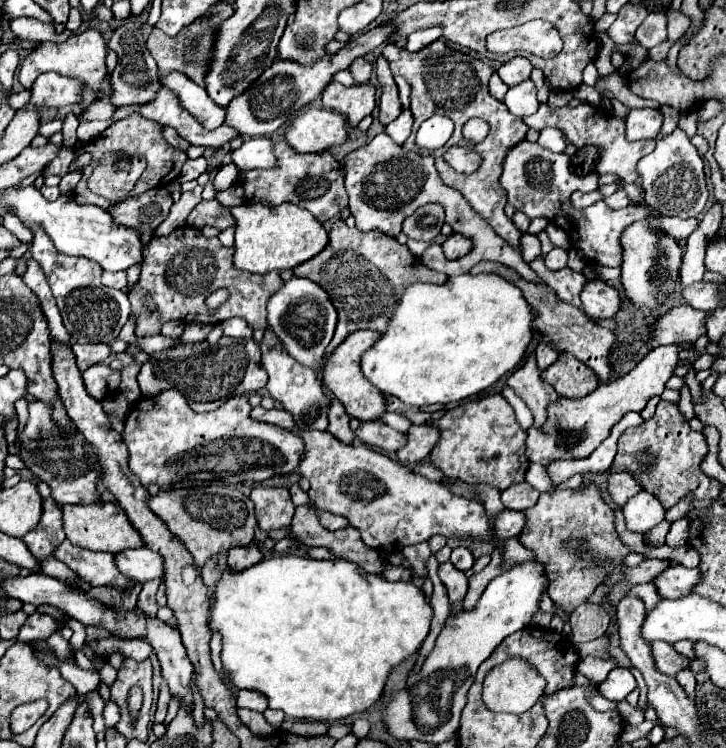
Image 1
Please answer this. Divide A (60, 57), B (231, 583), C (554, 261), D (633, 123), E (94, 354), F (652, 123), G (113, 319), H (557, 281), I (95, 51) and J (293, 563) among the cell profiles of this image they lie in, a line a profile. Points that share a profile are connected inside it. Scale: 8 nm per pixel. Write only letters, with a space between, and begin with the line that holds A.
A I
B J
C
D F
E
G
H

